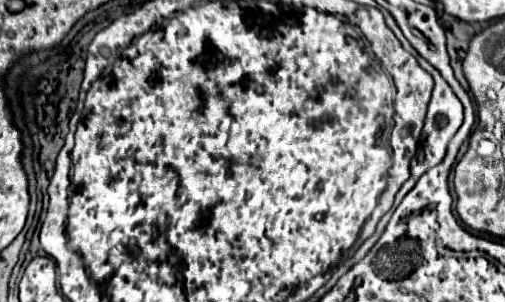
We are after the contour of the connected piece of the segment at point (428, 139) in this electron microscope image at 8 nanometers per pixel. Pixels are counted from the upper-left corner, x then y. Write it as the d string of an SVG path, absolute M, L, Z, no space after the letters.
M400 37L400 43L402 43L406 49L410 49L410 53L416 57L416 61L420 63L420 67L426 69L426 71L434 77L434 91L432 91L432 99L430 99L430 103L428 103L428 113L426 113L426 121L424 121L422 135L420 135L420 151L418 151L418 157L412 159L412 169L410 169L412 175L410 175L410 179L402 185L402 189L398 191L398 195L396 195L396 205L402 201L402 197L404 197L404 195L416 185L416 181L418 181L428 169L436 167L436 165L444 159L444 155L446 155L446 147L448 147L448 141L450 141L450 139L454 137L454 133L460 129L462 119L464 119L462 103L460 103L460 99L454 95L454 91L450 89L450 85L442 79L442 75L440 75L434 67L428 67L428 63L422 61L424 57L418 55L418 53L414 51L414 47L412 47L404 37Z

